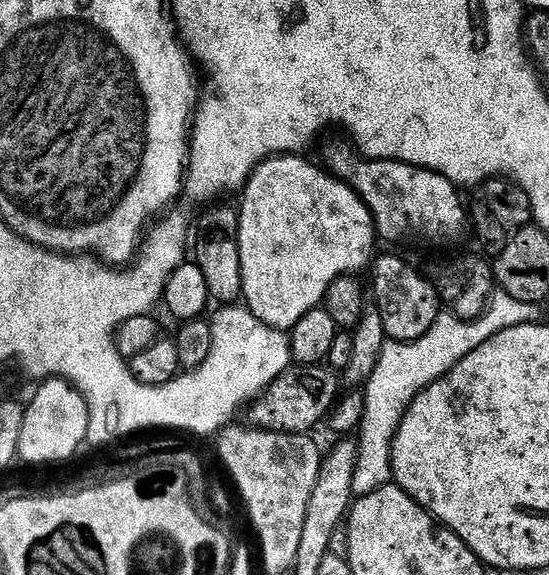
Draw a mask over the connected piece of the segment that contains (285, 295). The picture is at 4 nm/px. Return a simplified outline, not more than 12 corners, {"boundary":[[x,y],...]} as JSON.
{"boundary":[[304,156],[238,213],[242,302],[290,332],[373,261],[376,222]]}

